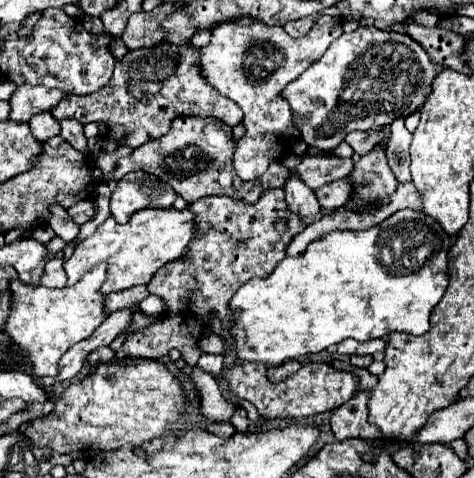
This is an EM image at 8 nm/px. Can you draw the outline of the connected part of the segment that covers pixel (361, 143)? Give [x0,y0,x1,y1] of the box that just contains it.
[345,131,383,155]

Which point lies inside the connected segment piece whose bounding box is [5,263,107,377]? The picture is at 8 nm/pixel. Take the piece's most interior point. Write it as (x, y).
(46, 322)

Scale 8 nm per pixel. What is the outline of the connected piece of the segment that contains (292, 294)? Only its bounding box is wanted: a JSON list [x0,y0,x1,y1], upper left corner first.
[231,209,451,367]

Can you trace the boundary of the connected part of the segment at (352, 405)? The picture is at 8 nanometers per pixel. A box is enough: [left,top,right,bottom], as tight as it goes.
[331,389,379,443]

